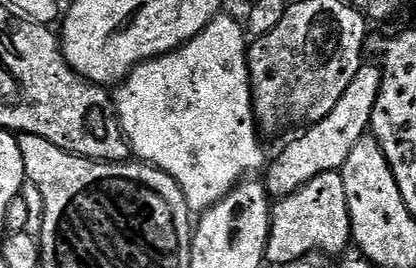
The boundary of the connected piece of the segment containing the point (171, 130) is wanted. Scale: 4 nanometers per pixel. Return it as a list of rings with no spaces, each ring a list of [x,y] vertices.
[[[215,16],[191,42],[135,66],[117,83],[112,94],[122,131],[130,142],[133,157],[143,158],[156,169],[163,170],[182,189],[182,198],[186,201],[187,208],[195,212],[215,206],[249,175],[246,174],[249,170],[261,171],[268,162],[268,154],[266,158],[258,143],[260,130],[254,121],[248,35],[239,19],[237,22],[234,18],[222,17]]]

